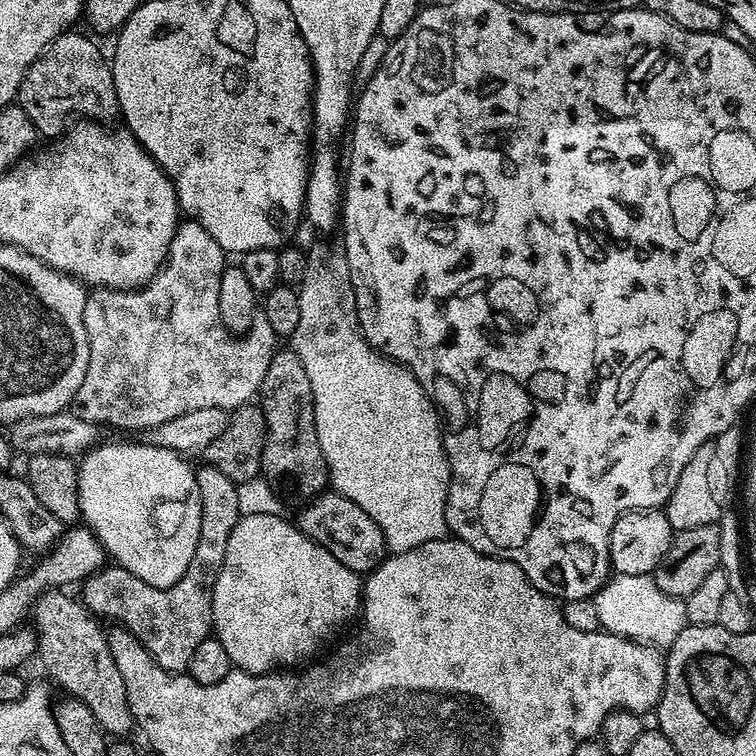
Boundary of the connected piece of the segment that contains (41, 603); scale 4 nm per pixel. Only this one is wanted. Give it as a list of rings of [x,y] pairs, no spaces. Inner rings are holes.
[[[64,590],[44,592],[37,596],[31,608],[31,619],[36,619],[34,631],[38,660],[64,687],[65,693],[76,696],[94,710],[94,718],[98,718],[105,733],[116,738],[127,737],[128,731],[133,731],[134,721],[126,698],[126,685],[114,664],[114,654],[110,652],[108,632],[100,629],[101,621],[77,597],[76,601],[68,594]]]

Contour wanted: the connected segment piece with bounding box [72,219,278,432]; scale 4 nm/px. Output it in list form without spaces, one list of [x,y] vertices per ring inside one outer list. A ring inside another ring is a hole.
[[[185,219],[176,227],[168,258],[150,283],[141,289],[98,288],[89,293],[83,325],[90,358],[86,377],[72,403],[76,415],[99,426],[107,423],[141,432],[190,410],[220,407],[230,412],[259,393],[266,370],[270,370],[270,358],[278,351],[278,338],[262,310],[256,311],[252,325],[244,333],[236,335],[226,330],[219,313],[221,278],[216,268],[216,260],[223,256],[218,242],[196,220]]]

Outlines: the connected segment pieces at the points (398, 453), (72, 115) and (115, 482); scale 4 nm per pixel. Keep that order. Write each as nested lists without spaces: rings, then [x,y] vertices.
[[[314,249],[308,256],[308,269],[298,291],[298,330],[290,338],[290,347],[302,358],[306,378],[310,378],[318,446],[322,446],[326,458],[331,491],[350,498],[354,506],[362,506],[374,518],[389,553],[414,550],[414,546],[445,539],[449,535],[446,502],[452,467],[444,449],[442,416],[431,396],[412,371],[370,347],[360,333],[356,295],[343,251]]]
[[[77,30],[64,32],[46,50],[34,63],[26,70],[22,78],[22,86],[18,90],[16,100],[22,110],[26,110],[26,118],[36,127],[37,133],[41,137],[52,136],[48,138],[60,138],[69,131],[71,125],[77,122],[108,122],[113,115],[119,113],[120,103],[114,90],[114,74],[109,57],[104,56],[104,52],[91,40],[91,35],[83,36]]]
[[[104,442],[97,443],[95,447],[89,448],[83,455],[79,457],[77,467],[77,502],[80,507],[79,519],[83,521],[87,527],[92,529],[92,532],[100,539],[100,545],[104,547],[105,553],[109,557],[112,556],[117,565],[126,570],[130,570],[130,574],[134,574],[134,578],[142,578],[142,582],[150,582],[150,586],[155,588],[165,588],[166,586],[174,586],[174,582],[178,582],[178,578],[182,578],[182,574],[186,574],[186,566],[190,566],[190,558],[194,558],[194,546],[198,546],[198,534],[202,530],[202,502],[198,498],[198,482],[196,481],[196,468],[193,465],[188,465],[183,455],[179,452],[175,452],[173,449],[163,449],[162,446],[144,445],[141,442],[135,442],[135,444],[104,444]]]

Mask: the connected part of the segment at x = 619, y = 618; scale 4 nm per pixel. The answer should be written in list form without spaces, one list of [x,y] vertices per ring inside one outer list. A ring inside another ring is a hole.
[[[613,575],[602,585],[594,599],[598,606],[601,629],[616,636],[624,636],[628,640],[635,640],[638,644],[655,646],[660,650],[667,649],[689,625],[684,600],[658,590],[651,575]]]

